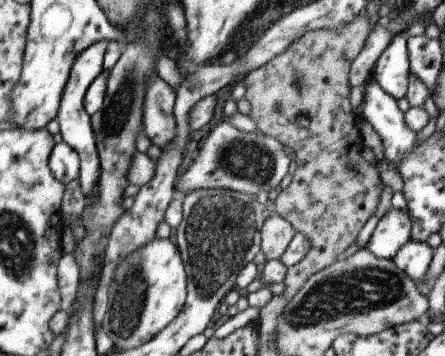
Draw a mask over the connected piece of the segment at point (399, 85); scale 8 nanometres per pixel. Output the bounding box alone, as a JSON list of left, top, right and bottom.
[370,34,410,101]

